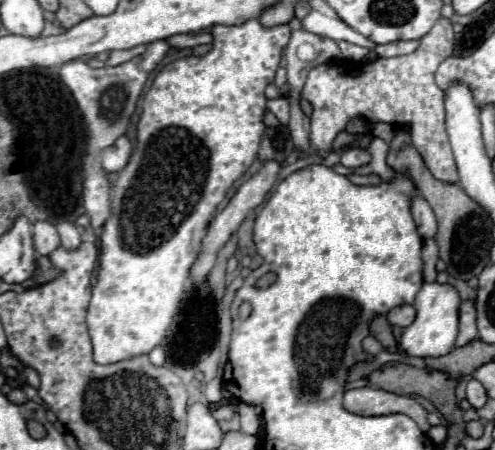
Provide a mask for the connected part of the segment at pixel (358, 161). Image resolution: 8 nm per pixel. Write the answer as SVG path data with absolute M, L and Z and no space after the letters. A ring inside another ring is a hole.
M350 147L342 153L342 165L348 169L356 169L356 167L364 167L370 163L370 153L366 149L358 149L358 147Z

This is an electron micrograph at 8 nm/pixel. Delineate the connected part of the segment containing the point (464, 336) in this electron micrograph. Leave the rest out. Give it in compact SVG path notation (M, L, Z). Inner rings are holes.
M466 301L460 305L460 331L456 337L456 347L462 347L478 337L476 331L476 309L472 301Z

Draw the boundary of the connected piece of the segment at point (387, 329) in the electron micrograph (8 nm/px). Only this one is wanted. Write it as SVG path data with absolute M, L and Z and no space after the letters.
M378 315L372 323L370 323L370 333L384 345L384 349L388 351L396 351L396 341L394 341L394 335L392 335L392 327L386 319L386 315Z

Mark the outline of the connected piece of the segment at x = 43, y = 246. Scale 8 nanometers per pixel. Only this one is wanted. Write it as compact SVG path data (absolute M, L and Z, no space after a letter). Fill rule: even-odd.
M38 221L34 223L34 247L38 255L48 257L54 249L60 247L60 235L56 225L46 223L46 221Z

